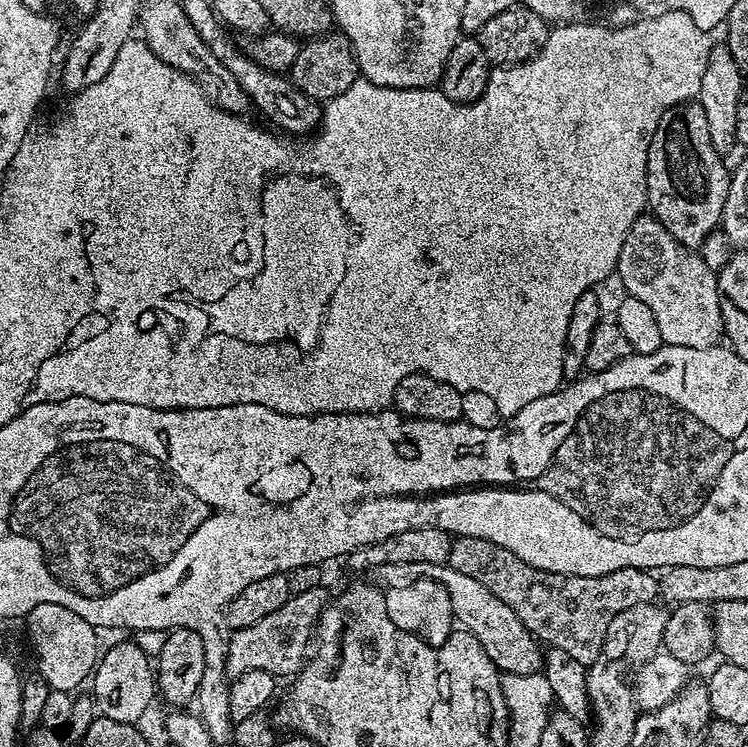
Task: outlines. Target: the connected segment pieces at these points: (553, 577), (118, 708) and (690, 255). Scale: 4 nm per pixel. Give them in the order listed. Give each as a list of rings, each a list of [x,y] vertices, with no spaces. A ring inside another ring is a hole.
[[[458,536],[453,539],[447,565],[458,570],[458,574],[466,574],[474,578],[474,582],[482,582],[482,586],[486,586],[486,590],[490,590],[494,598],[502,598],[502,602],[506,602],[506,606],[510,606],[510,610],[514,610],[514,614],[522,618],[522,624],[532,632],[537,641],[543,642],[549,648],[566,650],[566,653],[570,654],[575,661],[585,666],[593,664],[600,656],[606,626],[610,626],[610,622],[614,622],[614,618],[622,614],[622,610],[630,606],[653,603],[661,595],[657,577],[643,568],[623,568],[601,576],[567,576],[538,570],[522,562],[518,554],[494,542],[486,542],[486,538],[473,536]]]
[[[128,640],[114,645],[99,657],[92,674],[92,698],[99,715],[112,721],[133,724],[156,698],[155,673],[150,658],[135,642]]]
[[[642,214],[634,222],[634,226],[630,226],[626,242],[622,242],[622,254],[618,254],[615,275],[620,276],[620,284],[627,295],[638,298],[638,302],[644,303],[653,312],[665,344],[710,348],[721,343],[724,323],[716,281],[717,273],[712,272],[710,266],[706,266],[699,251],[679,244],[670,234],[670,230],[666,230],[666,226],[662,226],[662,222],[655,216]]]

